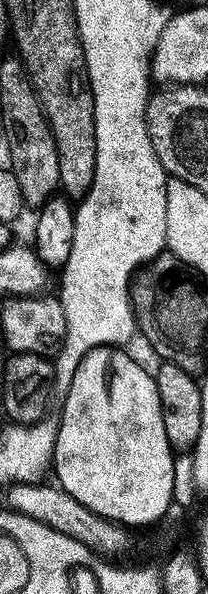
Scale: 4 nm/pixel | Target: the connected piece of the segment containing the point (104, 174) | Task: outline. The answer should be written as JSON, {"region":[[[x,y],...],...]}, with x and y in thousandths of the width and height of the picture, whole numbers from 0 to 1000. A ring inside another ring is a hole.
{"region":[[[620,98],[620,111],[543,111],[524,125],[428,125],[428,146],[457,168],[457,222],[466,224],[466,288],[438,323],[365,348],[370,382],[361,384],[361,418],[341,418],[341,438],[303,456],[313,470],[293,475],[284,500],[303,525],[322,525],[322,566],[313,584],[264,604],[274,620],[269,655],[322,660],[380,626],[380,613],[418,598],[481,586],[615,584],[620,567],[659,549],[659,532],[630,507],[630,476],[649,458],[798,426],[803,323],[817,298],[784,276],[745,263],[726,229],[707,215],[697,184],[726,163],[726,99]]]}

